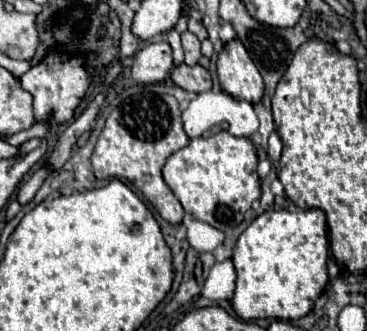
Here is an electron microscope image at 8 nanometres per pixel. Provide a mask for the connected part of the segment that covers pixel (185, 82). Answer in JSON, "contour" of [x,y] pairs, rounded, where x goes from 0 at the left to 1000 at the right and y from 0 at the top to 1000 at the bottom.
{"contour":[[[493,193],[493,199],[471,205],[466,236],[471,236],[471,248],[482,260],[493,260],[499,272],[515,272],[515,278],[559,278],[559,272],[575,272],[575,230],[542,193],[537,199]]]}

